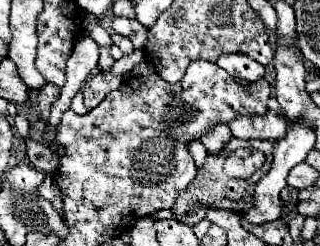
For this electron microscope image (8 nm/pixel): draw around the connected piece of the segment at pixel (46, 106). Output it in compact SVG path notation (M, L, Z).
M45 85L39 89L39 95L37 95L37 111L39 111L39 119L41 121L49 121L49 113L51 113L51 105L59 99L59 87L55 85Z

